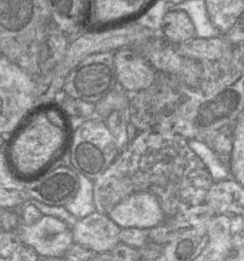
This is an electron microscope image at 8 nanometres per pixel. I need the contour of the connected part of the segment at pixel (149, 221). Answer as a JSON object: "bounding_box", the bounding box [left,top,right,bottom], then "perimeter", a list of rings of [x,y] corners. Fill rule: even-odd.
{"bounding_box":[107,192,166,229],"perimeter":[[[138,192],[128,196],[114,206],[107,216],[121,229],[150,229],[166,220],[157,197],[149,192]]]}

